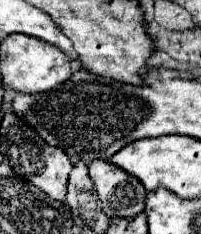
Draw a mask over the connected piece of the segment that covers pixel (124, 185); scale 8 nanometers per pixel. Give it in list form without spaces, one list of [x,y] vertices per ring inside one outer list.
[[[104,159],[92,161],[88,169],[108,217],[132,217],[144,211],[148,191],[134,175],[112,167],[112,161]]]

